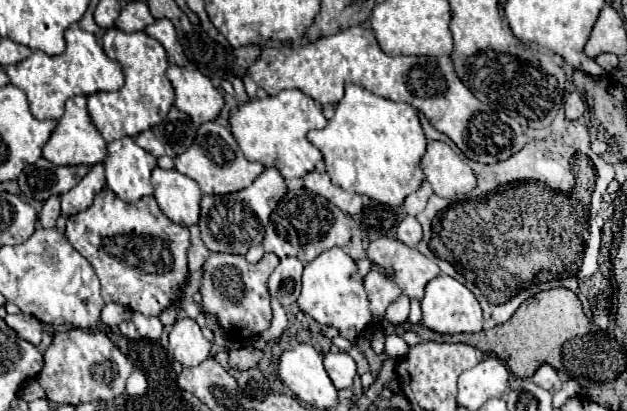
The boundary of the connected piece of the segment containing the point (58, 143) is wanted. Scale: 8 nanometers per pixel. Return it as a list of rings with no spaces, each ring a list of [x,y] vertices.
[[[77,95],[67,101],[65,115],[57,121],[51,139],[43,147],[43,157],[55,165],[87,165],[87,167],[103,163],[107,159],[107,143],[89,117],[85,95]]]

